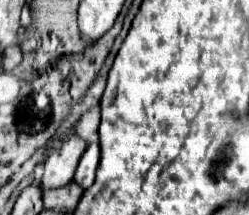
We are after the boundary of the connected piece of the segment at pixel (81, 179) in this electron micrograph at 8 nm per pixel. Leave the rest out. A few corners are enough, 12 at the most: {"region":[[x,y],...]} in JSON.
{"region":[[94,141],[78,163],[74,181],[88,189],[94,183],[100,145]]}

